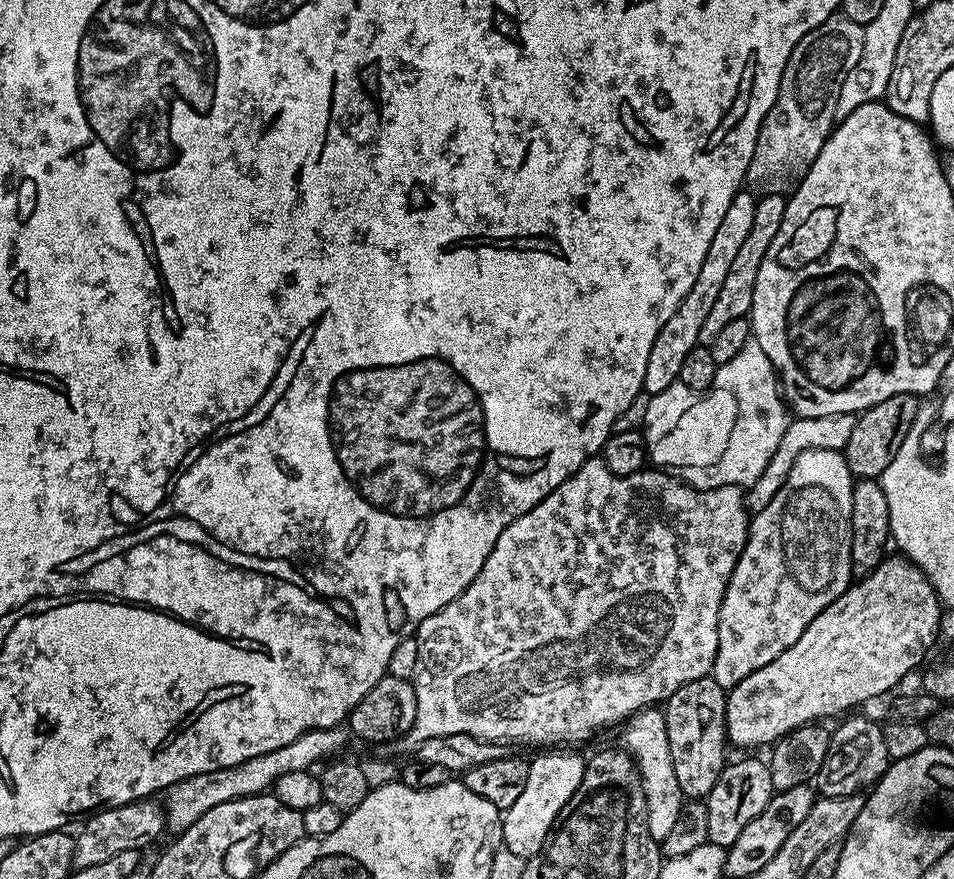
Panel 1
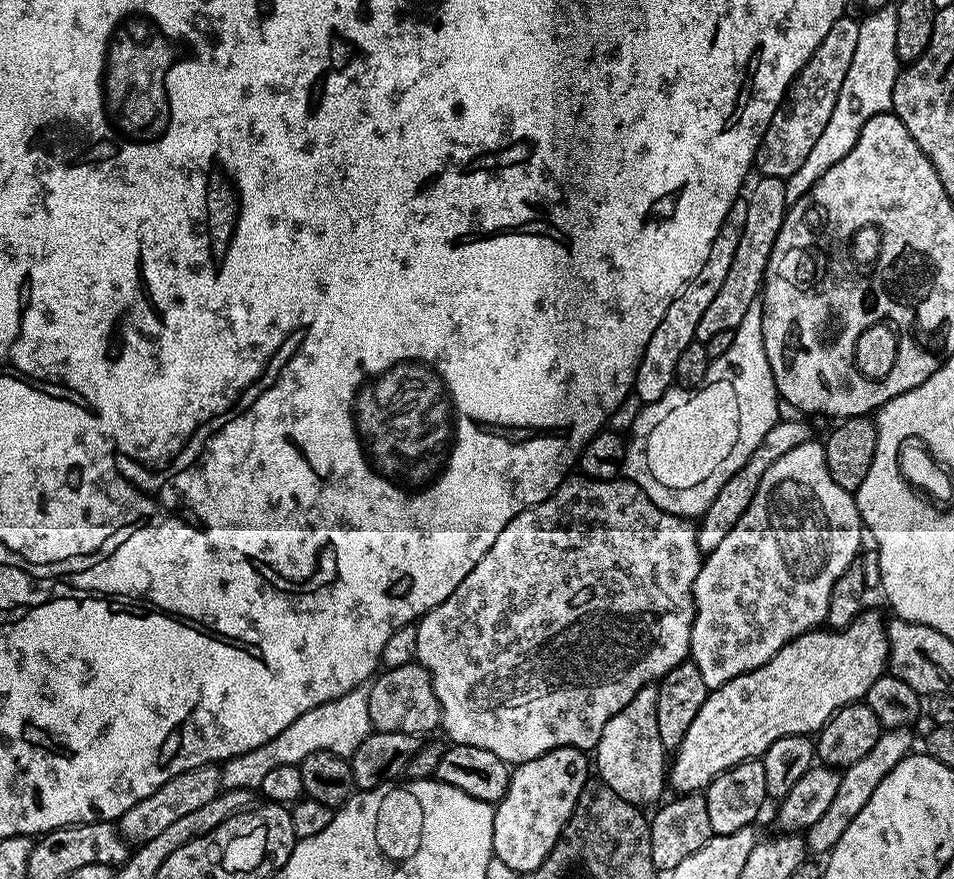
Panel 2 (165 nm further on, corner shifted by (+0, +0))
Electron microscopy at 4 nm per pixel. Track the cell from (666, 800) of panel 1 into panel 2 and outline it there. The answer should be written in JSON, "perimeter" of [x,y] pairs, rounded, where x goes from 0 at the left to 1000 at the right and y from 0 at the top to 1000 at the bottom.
{"perimeter":[[[679,778],[631,830],[631,840],[627,840],[623,852],[623,878],[628,891],[639,894],[648,908],[668,917],[687,916],[698,896],[698,852],[694,849],[694,840],[690,840],[690,782]]]}

